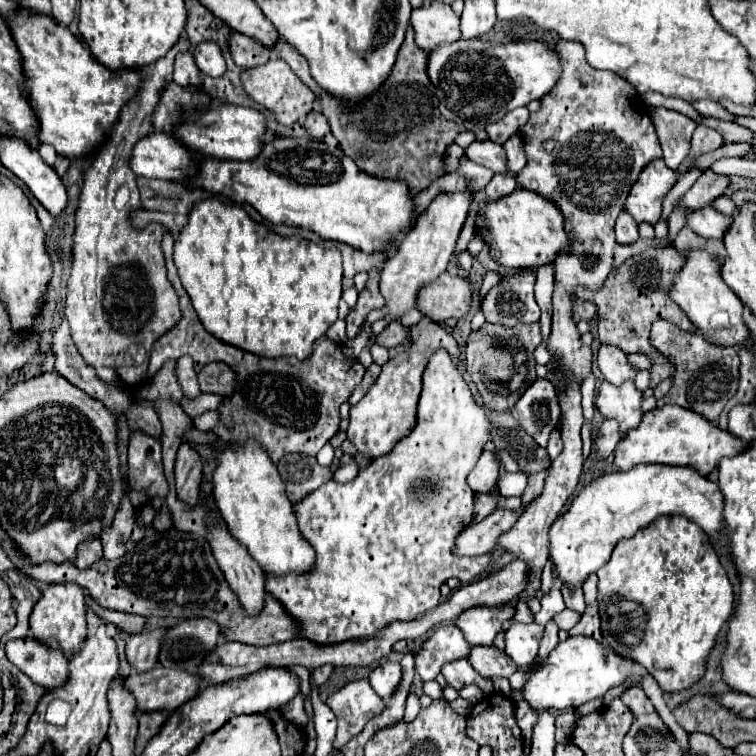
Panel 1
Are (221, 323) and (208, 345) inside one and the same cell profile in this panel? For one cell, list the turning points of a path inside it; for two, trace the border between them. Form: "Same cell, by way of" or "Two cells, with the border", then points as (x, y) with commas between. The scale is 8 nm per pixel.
Two cells, with the border (196, 312), (199, 314), (204, 328), (210, 334), (219, 338), (222, 342), (240, 347)

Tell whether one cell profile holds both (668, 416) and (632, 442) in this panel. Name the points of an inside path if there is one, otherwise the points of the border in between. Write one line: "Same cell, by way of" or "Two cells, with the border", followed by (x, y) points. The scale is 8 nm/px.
Same cell, by way of (651, 434)

